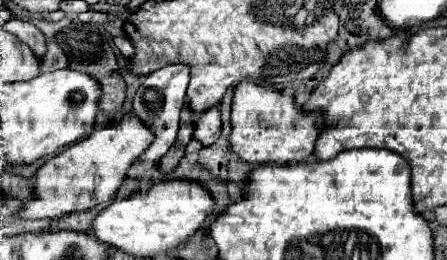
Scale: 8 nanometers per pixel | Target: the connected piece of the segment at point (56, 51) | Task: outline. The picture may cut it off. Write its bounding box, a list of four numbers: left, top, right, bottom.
[42,39,68,71]

